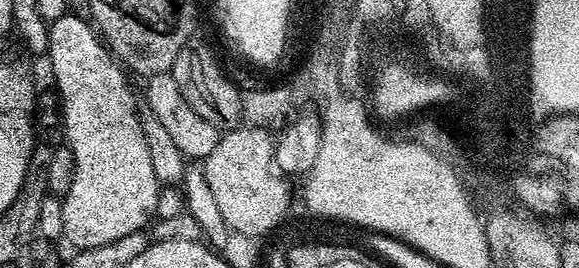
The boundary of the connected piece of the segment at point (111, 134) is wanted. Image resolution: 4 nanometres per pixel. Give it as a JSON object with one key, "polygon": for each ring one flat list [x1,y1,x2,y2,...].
{"polygon":[[61,16,57,21,49,24,49,50,47,53,49,64,53,67,53,76,57,79,57,92,61,95,59,100,59,116,65,119,65,136,67,147,73,151,75,158,75,182,71,182,71,190,63,197,63,240,64,243,74,244,74,249,94,248,95,246,107,246,107,242,115,242,115,238,123,238,126,234,135,234,142,231,154,219,157,210,157,196,159,185,155,178,155,166,151,166,151,150,147,150,147,138,145,137,145,125,133,113,133,88,129,85,130,77,120,60,103,43,102,37,95,31,94,25,88,19,81,16]]}

